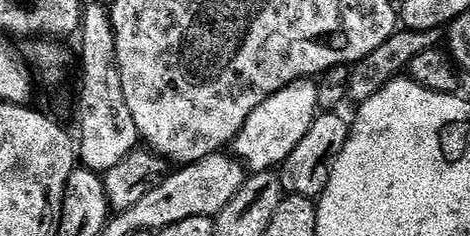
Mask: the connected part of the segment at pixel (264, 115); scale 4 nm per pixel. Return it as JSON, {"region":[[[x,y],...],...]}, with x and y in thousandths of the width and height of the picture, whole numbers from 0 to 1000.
{"region":[[[664,335],[630,339],[602,381],[577,398],[560,449],[534,483],[491,606],[491,644],[532,733],[587,716],[613,669],[619,636],[645,602],[645,568],[662,551],[666,496],[677,487],[674,364]]]}

